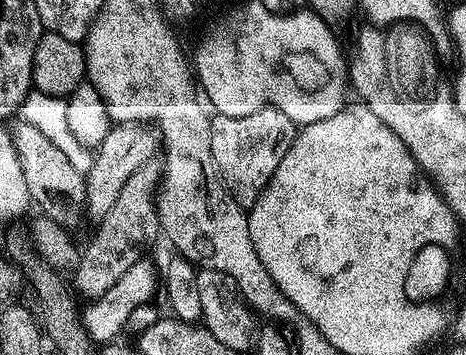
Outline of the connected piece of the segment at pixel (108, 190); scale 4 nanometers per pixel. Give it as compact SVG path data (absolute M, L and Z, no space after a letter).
M126 122L113 125L100 146L97 147L89 169L86 171L86 218L96 224L104 218L116 204L125 181L144 164L153 161L158 150L159 137L143 123Z

